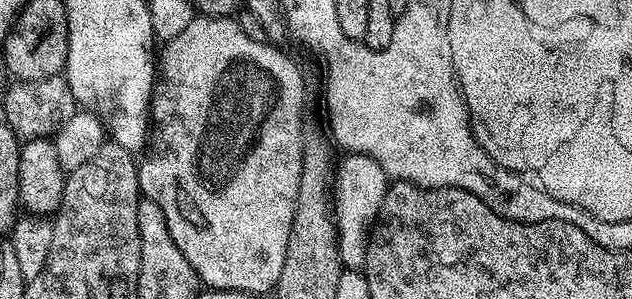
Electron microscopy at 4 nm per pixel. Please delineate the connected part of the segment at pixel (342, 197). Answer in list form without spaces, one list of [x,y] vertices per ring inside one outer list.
[[[360,152],[341,155],[334,168],[334,183],[330,188],[330,208],[334,213],[336,227],[336,246],[341,265],[348,270],[363,269],[368,237],[376,215],[380,212],[382,198],[386,198],[386,190],[390,177],[374,162],[374,158],[363,156]]]

